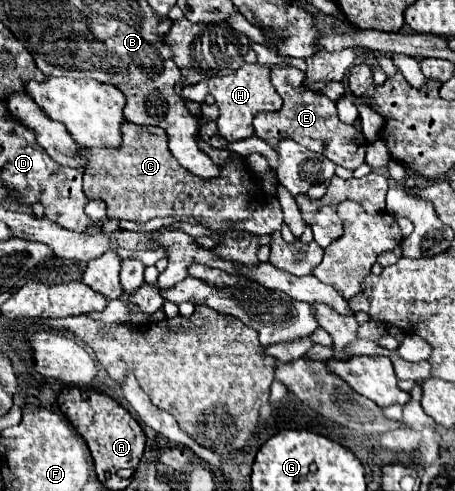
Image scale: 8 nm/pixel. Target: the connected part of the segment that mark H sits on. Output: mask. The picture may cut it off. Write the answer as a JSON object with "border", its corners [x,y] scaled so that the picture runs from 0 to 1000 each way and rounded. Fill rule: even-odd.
{"border":[[[536,128],[523,145],[497,157],[466,157],[466,161],[453,161],[453,165],[440,165],[431,173],[413,173],[400,181],[400,198],[409,206],[431,206],[431,210],[444,210],[457,189],[470,193],[484,218],[479,271],[501,287],[527,287],[558,275],[558,263],[554,263],[558,234],[571,226],[611,226],[620,218],[620,202],[607,189],[602,173],[593,169],[593,136],[571,132],[571,128],[558,128],[558,132]]]}

